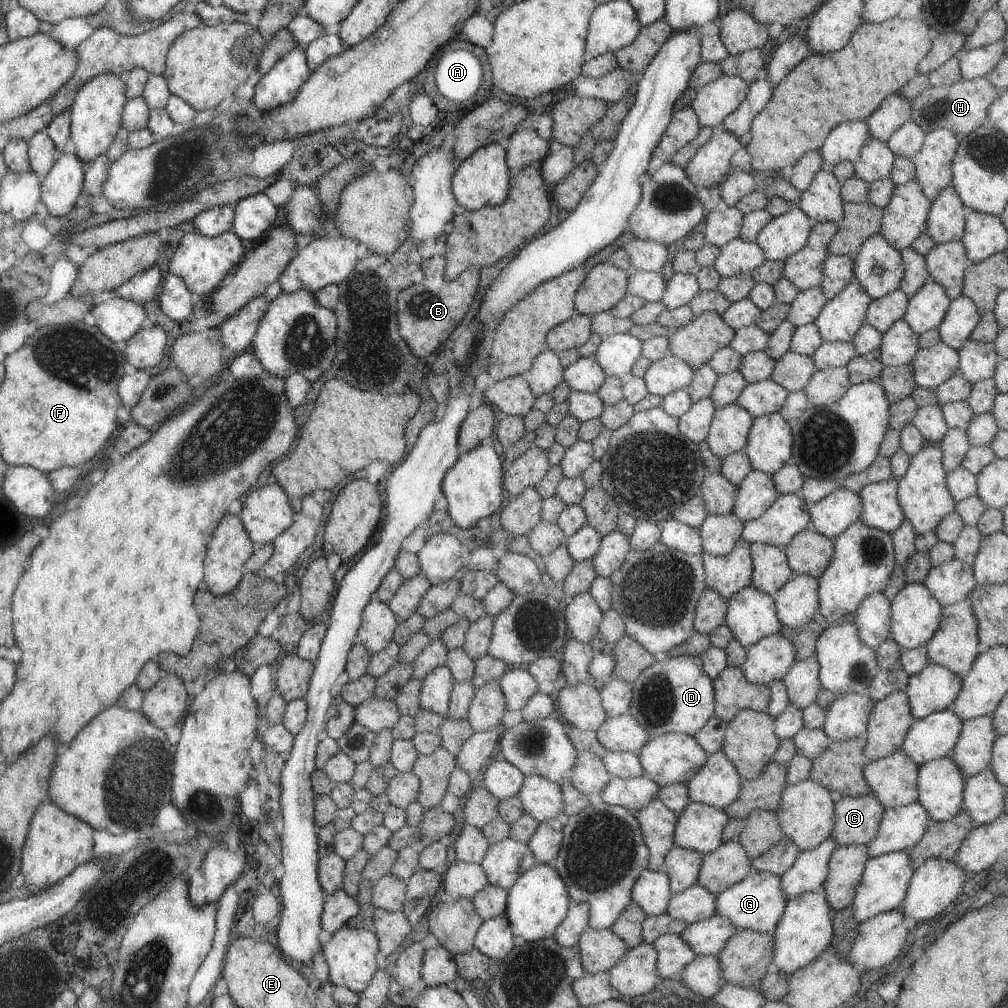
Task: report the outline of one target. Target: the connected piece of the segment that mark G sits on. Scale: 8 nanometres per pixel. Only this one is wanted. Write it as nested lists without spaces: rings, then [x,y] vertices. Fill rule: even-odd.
[[[750,872],[740,882],[715,895],[714,914],[729,921],[735,931],[751,930],[769,935],[783,915],[786,902],[786,897],[779,887],[779,877]]]

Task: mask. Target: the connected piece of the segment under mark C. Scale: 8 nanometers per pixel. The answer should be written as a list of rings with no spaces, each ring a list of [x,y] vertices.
[[[871,794],[841,797],[834,802],[830,838],[835,845],[867,845],[875,836],[885,809]]]

